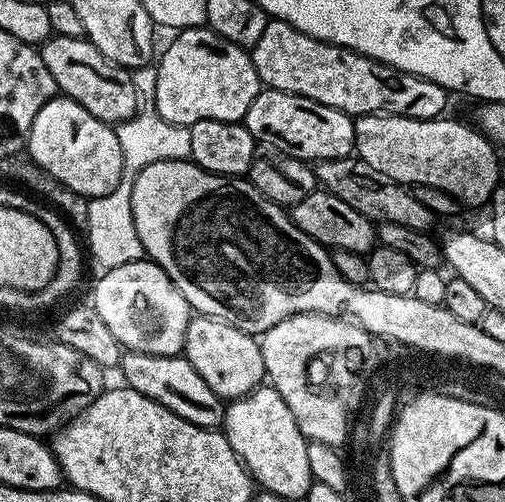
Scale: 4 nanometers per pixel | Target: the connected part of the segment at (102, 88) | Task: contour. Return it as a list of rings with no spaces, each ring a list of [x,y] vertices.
[[[53,35],[39,48],[50,77],[54,77],[57,88],[67,98],[78,101],[94,117],[109,125],[119,125],[131,119],[138,110],[136,87],[131,74],[114,61],[110,61],[87,38]]]

